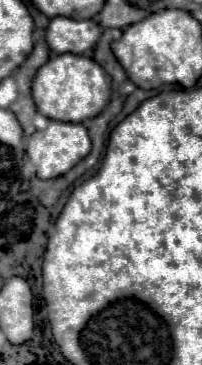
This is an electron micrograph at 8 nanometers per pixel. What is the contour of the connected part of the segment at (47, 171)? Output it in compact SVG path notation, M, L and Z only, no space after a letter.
M51 120L47 130L35 132L27 140L27 156L37 168L37 176L47 178L59 178L65 172L69 172L79 160L83 160L91 152L91 140L87 134L87 128L83 124L67 124Z

